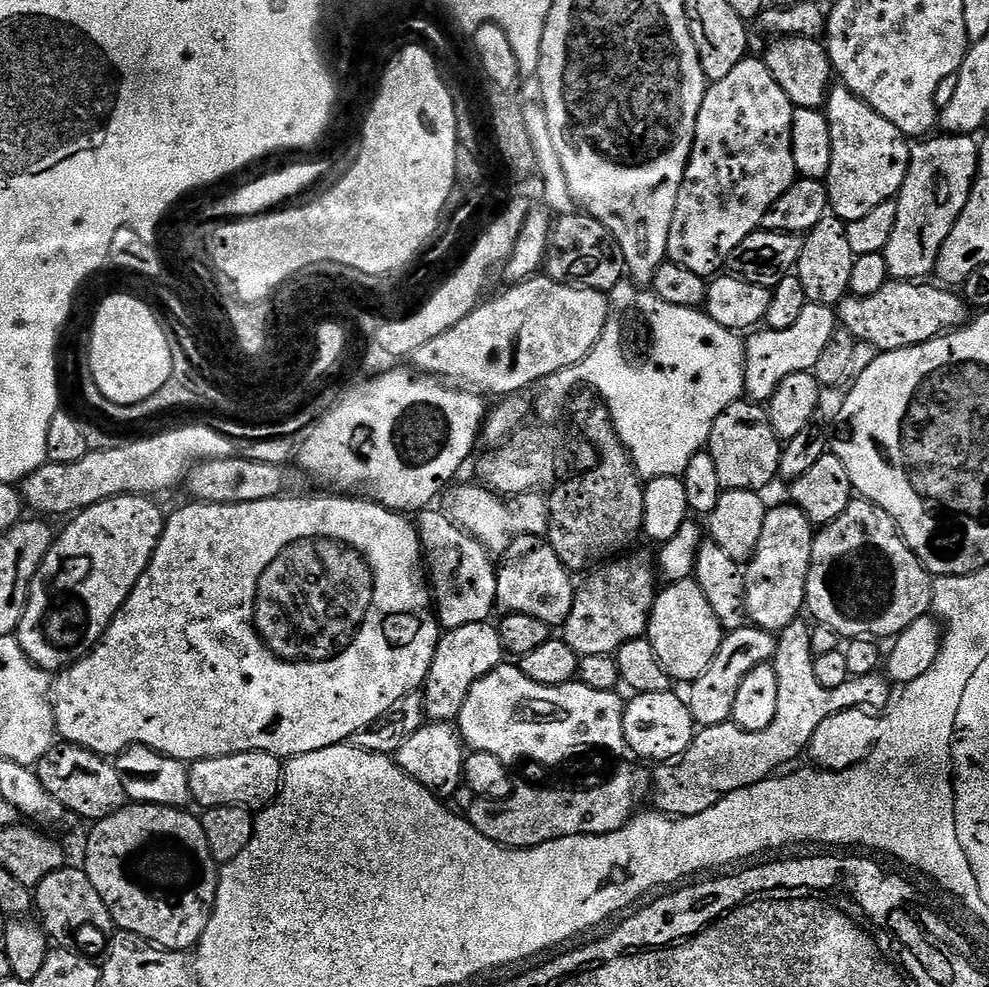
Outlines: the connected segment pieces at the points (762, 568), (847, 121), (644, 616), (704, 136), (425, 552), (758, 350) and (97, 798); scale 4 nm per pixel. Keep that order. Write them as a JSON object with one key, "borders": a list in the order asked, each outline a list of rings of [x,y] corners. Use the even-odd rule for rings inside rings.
{"borders":[[[[791,502],[775,508],[769,507],[766,522],[762,522],[762,534],[752,559],[747,561],[746,610],[749,621],[755,627],[778,634],[786,626],[801,619],[808,599],[808,571],[812,565],[812,541],[814,525]]],[[[836,86],[829,91],[826,115],[830,126],[830,170],[828,171],[828,203],[831,211],[845,222],[857,220],[874,206],[893,199],[906,178],[909,141],[882,114],[862,102],[848,88]]],[[[636,552],[633,556],[628,555],[630,554],[624,554],[619,558],[612,558],[605,563],[601,563],[595,571],[583,577],[585,578],[584,585],[581,583],[579,587],[577,587],[576,597],[574,598],[574,606],[570,610],[570,618],[566,618],[566,622],[562,625],[562,639],[568,643],[570,650],[574,650],[579,657],[589,656],[590,654],[606,654],[607,656],[611,656],[626,642],[639,640],[648,631],[648,623],[652,617],[652,607],[654,606],[654,602],[658,595],[658,587],[656,588],[656,584],[658,585],[657,565],[654,563],[653,557],[651,555],[648,557],[644,552]]],[[[752,59],[738,62],[726,78],[711,81],[704,92],[686,174],[678,190],[678,202],[674,202],[674,218],[670,218],[668,260],[705,278],[715,277],[727,265],[729,254],[750,234],[761,231],[766,210],[798,179],[790,142],[794,106],[786,98],[786,90],[774,82],[774,74],[763,59]]],[[[424,510],[415,517],[416,532],[420,536],[420,551],[426,569],[426,579],[430,585],[432,602],[436,619],[440,621],[441,629],[447,630],[458,626],[470,626],[470,622],[482,622],[491,617],[496,608],[496,570],[497,565],[493,557],[474,537],[468,535],[464,529],[443,511],[432,512]]],[[[809,303],[803,307],[798,311],[798,322],[794,322],[787,330],[772,326],[769,332],[756,330],[747,337],[744,346],[744,390],[747,399],[767,402],[771,400],[776,387],[790,378],[790,374],[812,372],[815,369],[826,342],[830,342],[836,332],[838,321],[832,308]]],[[[57,743],[35,765],[34,770],[40,775],[42,786],[46,786],[46,790],[50,790],[50,794],[54,794],[54,798],[58,798],[62,806],[66,806],[78,818],[84,819],[85,816],[88,822],[113,816],[129,803],[115,763],[77,744]]]]}

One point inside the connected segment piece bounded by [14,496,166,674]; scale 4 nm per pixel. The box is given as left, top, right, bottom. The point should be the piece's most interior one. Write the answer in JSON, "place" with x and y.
{"place":[95,561]}

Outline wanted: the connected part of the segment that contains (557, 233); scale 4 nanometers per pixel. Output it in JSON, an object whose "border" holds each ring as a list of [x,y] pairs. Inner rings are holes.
{"border":[[[587,214],[579,215],[564,216],[557,224],[555,221],[551,225],[543,271],[555,284],[569,284],[575,288],[593,288],[605,294],[611,293],[621,287],[620,279],[626,276],[622,250],[610,230],[602,226],[602,222]]]}

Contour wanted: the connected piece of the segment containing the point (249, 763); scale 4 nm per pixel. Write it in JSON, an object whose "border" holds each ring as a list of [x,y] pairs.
{"border":[[[243,752],[222,758],[197,760],[188,769],[192,800],[207,810],[218,806],[234,806],[259,810],[271,804],[280,792],[280,782],[284,778],[281,757],[265,752]]]}

